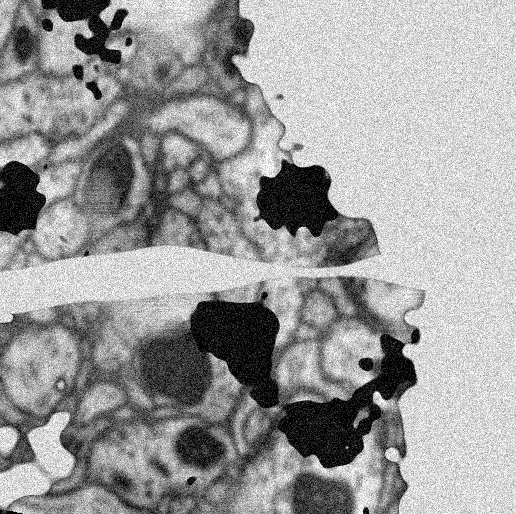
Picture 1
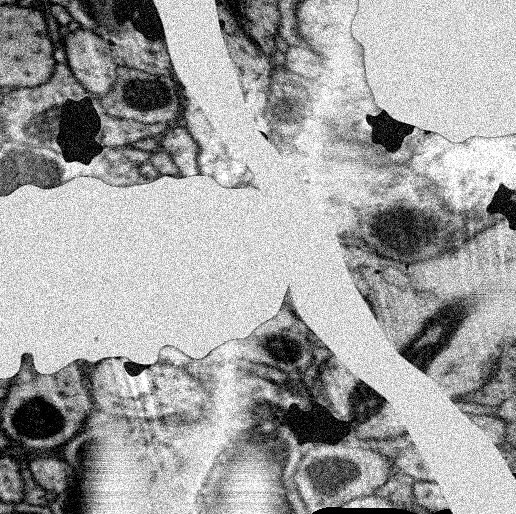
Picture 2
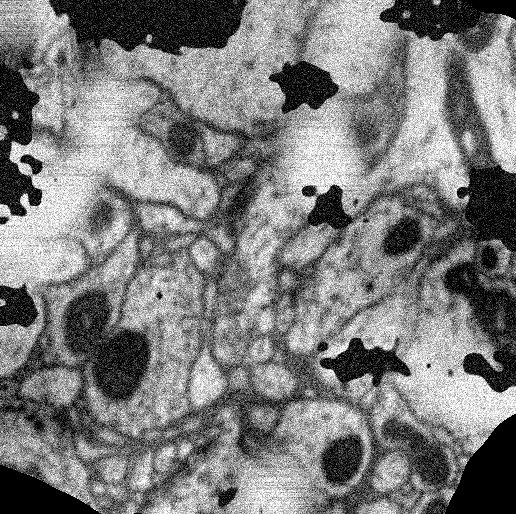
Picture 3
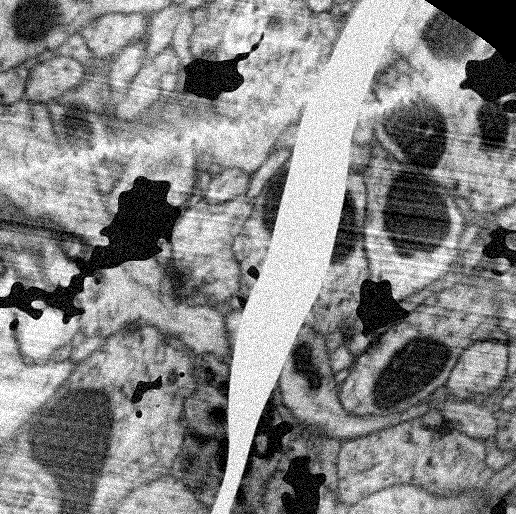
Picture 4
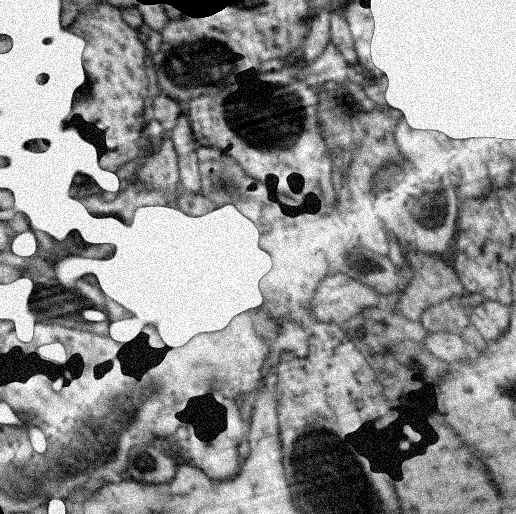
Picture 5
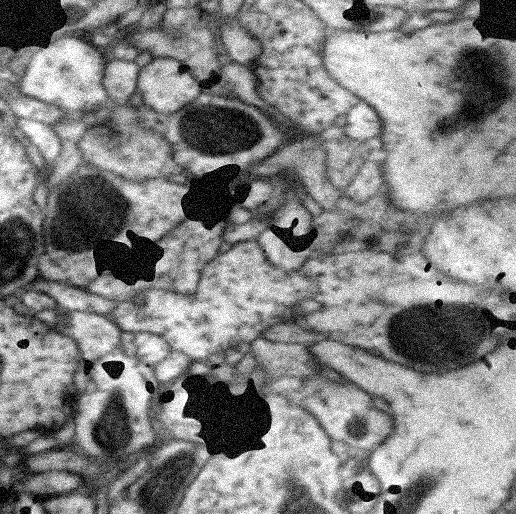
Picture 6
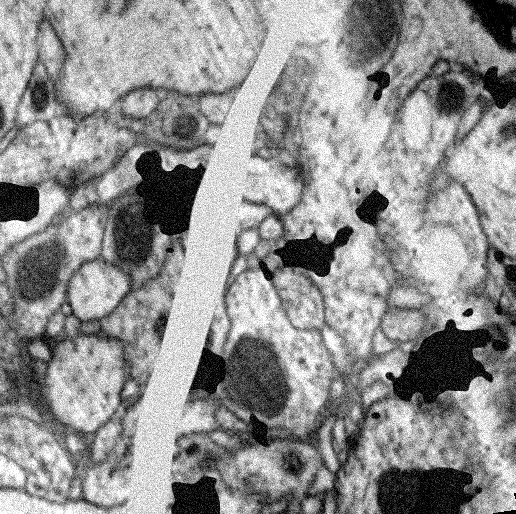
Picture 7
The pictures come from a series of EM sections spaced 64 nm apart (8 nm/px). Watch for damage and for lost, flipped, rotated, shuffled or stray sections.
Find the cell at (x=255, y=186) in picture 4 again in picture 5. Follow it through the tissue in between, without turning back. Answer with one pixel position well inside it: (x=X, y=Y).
(x=182, y=135)

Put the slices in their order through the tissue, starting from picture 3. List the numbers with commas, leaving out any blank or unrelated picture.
3, 2, 7, 1, 6, 5, 4

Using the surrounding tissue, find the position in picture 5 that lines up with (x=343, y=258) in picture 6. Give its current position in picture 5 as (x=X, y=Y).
(x=358, y=355)

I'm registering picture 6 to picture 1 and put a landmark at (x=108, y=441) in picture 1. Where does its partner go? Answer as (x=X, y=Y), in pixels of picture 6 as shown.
(x=7, y=157)

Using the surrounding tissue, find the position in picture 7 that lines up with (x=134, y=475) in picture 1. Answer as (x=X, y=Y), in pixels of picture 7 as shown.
(x=226, y=493)

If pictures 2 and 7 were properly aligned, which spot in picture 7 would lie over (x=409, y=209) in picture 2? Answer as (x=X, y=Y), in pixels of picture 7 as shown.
(x=348, y=22)

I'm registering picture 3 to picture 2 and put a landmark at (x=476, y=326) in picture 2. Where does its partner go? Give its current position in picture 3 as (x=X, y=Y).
(x=483, y=94)

